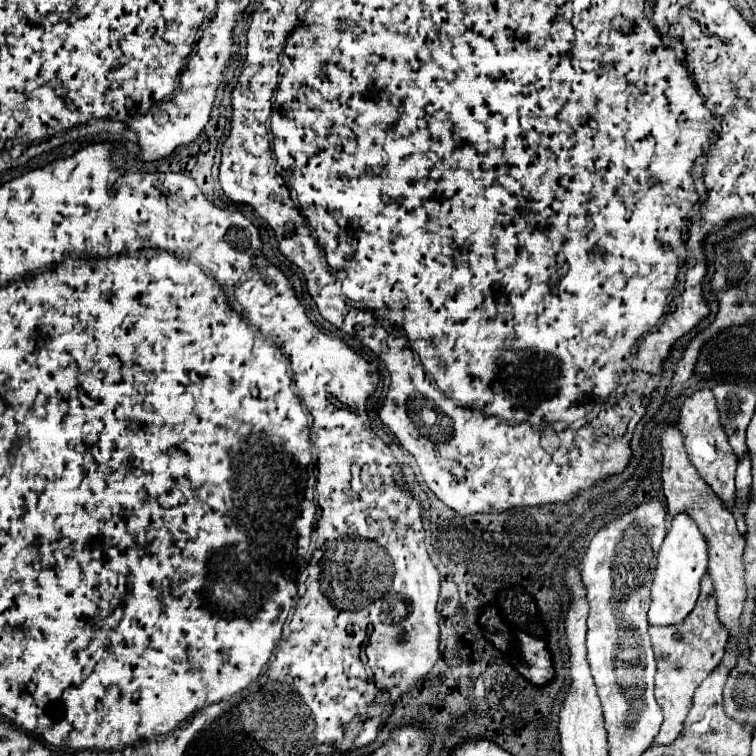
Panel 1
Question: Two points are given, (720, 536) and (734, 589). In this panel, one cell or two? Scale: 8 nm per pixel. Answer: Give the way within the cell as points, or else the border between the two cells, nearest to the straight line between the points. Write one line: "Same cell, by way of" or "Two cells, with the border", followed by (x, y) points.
Same cell, by way of (734, 588)

